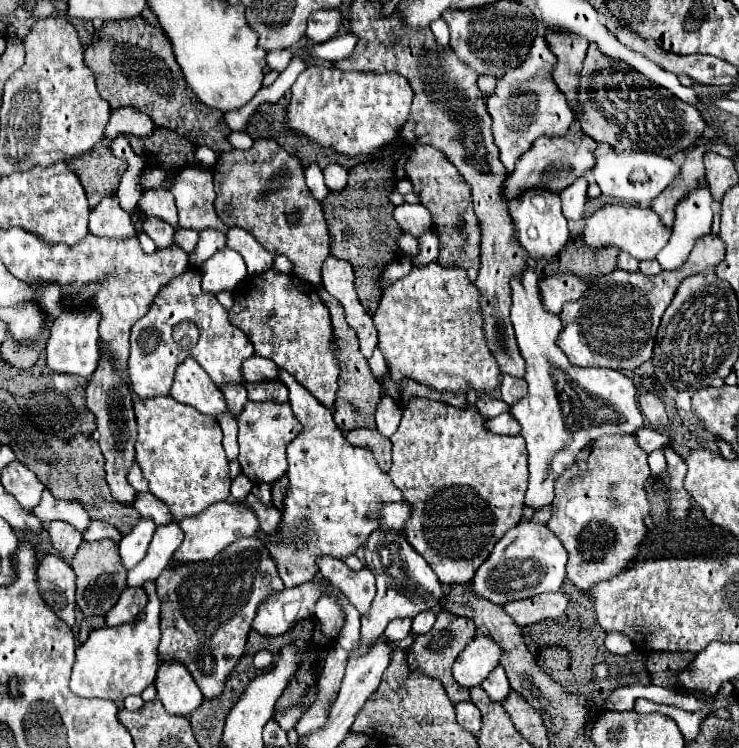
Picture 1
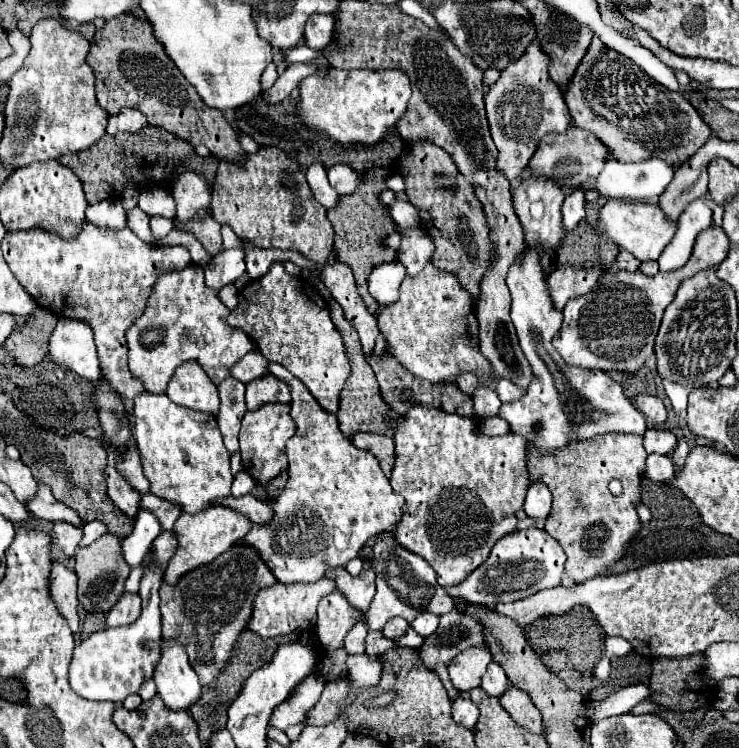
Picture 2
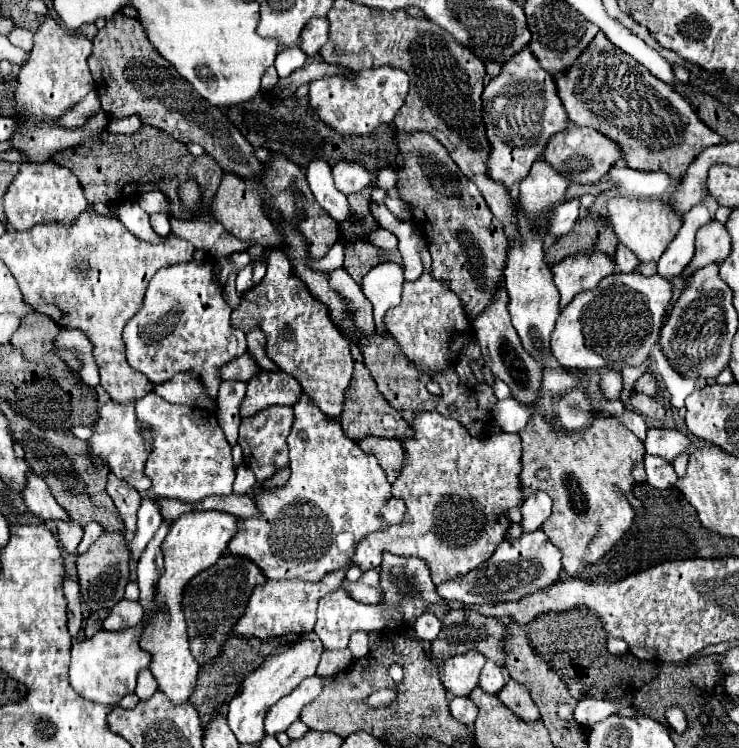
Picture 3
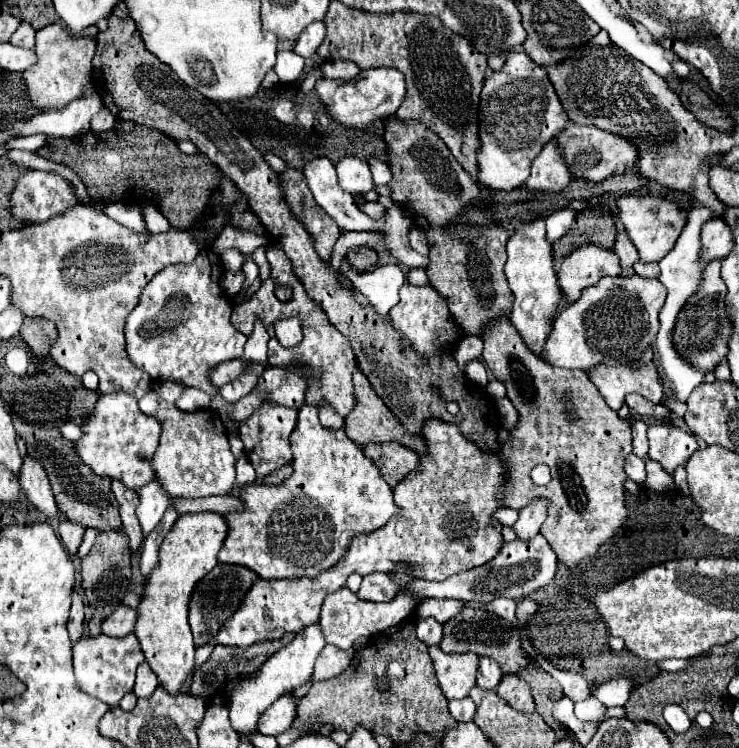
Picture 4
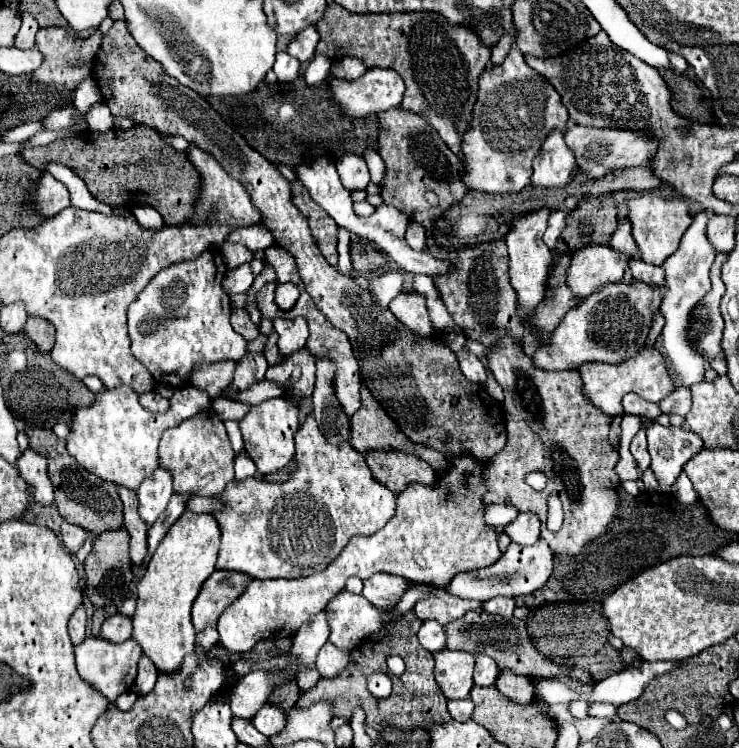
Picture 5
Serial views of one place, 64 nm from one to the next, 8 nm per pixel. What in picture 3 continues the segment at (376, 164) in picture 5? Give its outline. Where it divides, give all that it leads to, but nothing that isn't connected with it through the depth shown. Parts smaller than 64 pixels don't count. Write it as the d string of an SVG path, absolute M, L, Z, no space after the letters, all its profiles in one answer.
M382 168L376 172L376 186L390 190L396 186L396 172L392 168Z

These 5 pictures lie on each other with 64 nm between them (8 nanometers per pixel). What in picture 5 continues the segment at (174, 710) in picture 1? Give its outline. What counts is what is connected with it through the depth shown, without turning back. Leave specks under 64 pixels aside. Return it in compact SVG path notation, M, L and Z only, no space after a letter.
M186 510L166 532L166 538L148 560L146 574L138 582L132 638L140 644L142 652L156 664L160 672L176 674L184 654L192 652L196 632L190 620L190 610L202 584L214 572L218 546L220 528L212 514L196 514Z

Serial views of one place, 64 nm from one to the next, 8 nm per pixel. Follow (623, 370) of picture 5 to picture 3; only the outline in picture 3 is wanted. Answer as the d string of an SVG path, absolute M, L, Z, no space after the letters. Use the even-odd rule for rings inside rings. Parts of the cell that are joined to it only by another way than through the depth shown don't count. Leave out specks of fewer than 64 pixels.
M604 370L600 378L600 390L608 400L618 400L622 394L622 374L618 370ZM644 372L636 382L634 382L634 386L632 386L636 392L640 392L640 394L648 394L648 396L656 396L658 394L658 386L656 386L656 378L652 376L652 374L648 374L648 372Z

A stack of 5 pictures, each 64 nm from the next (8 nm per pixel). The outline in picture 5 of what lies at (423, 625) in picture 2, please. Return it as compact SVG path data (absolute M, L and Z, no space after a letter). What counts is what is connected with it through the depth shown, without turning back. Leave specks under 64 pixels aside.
M426 620L418 632L418 640L424 650L428 652L438 652L446 648L446 632L444 626L438 624L436 620Z

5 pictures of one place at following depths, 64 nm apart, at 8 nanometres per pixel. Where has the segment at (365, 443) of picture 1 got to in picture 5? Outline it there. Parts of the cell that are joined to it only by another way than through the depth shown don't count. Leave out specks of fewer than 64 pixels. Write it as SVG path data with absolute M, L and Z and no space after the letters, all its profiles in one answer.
M400 450L364 454L368 468L372 470L374 480L384 484L394 494L400 494L406 486L420 482L426 486L436 484L434 470L422 462L420 458L412 458L412 454L400 454Z

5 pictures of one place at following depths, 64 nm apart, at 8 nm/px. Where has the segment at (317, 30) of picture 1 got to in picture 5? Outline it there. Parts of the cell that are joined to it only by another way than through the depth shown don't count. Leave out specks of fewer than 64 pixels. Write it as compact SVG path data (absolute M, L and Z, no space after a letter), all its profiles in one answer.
M308 26L308 30L302 30L300 34L296 34L296 38L288 44L286 52L290 56L294 56L298 62L308 62L314 56L318 40L320 40L320 36L316 34L316 28Z

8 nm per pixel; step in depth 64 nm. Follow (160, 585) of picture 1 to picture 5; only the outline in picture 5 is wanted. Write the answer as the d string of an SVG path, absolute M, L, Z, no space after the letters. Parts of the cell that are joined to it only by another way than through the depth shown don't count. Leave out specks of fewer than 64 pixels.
M216 570L202 586L198 598L192 606L192 622L194 630L200 632L206 626L214 626L218 616L224 612L226 606L232 604L232 598L238 598L248 586L248 574L236 574L228 570Z

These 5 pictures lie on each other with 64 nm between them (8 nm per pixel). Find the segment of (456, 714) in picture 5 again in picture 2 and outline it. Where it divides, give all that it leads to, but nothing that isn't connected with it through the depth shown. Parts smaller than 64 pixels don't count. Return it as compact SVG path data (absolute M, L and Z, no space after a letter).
M458 696L452 700L452 718L472 730L478 722L478 708L468 696Z

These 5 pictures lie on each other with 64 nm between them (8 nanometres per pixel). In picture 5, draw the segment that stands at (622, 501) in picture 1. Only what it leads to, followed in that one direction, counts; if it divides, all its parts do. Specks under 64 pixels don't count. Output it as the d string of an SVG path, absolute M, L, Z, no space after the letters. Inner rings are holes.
M510 336L498 350L488 354L488 368L504 390L504 410L508 414L508 444L484 466L486 492L484 504L512 504L522 512L540 516L542 538L554 554L578 554L590 540L604 534L618 506L618 478L614 466L620 456L608 442L612 418L600 414L580 392L578 370L544 372L532 366L522 346ZM530 472L546 474L548 482L542 492L532 490L524 478ZM554 494L564 506L564 524L558 532L546 528L546 498Z

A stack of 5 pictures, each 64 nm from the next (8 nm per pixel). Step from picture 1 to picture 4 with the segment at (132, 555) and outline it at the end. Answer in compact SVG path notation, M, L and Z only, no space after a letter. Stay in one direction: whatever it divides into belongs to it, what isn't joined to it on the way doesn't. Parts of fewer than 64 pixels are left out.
M152 478L148 484L144 484L138 490L138 496L140 496L140 504L138 504L136 514L142 524L144 536L148 536L158 526L164 510L168 508L170 496L158 478Z

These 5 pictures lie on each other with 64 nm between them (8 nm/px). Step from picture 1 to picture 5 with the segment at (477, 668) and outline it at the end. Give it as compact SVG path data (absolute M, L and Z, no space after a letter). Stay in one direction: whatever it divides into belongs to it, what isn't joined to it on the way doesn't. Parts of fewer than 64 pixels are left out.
M440 650L440 654L434 654L434 660L436 660L434 678L442 694L448 700L466 698L474 686L472 682L474 656L470 652Z

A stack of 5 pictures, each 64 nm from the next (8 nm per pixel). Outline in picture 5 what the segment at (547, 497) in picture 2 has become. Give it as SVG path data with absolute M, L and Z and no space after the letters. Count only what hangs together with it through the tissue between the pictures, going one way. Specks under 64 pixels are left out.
M520 512L514 522L502 528L502 532L510 538L510 542L530 546L540 538L540 520L530 512Z

